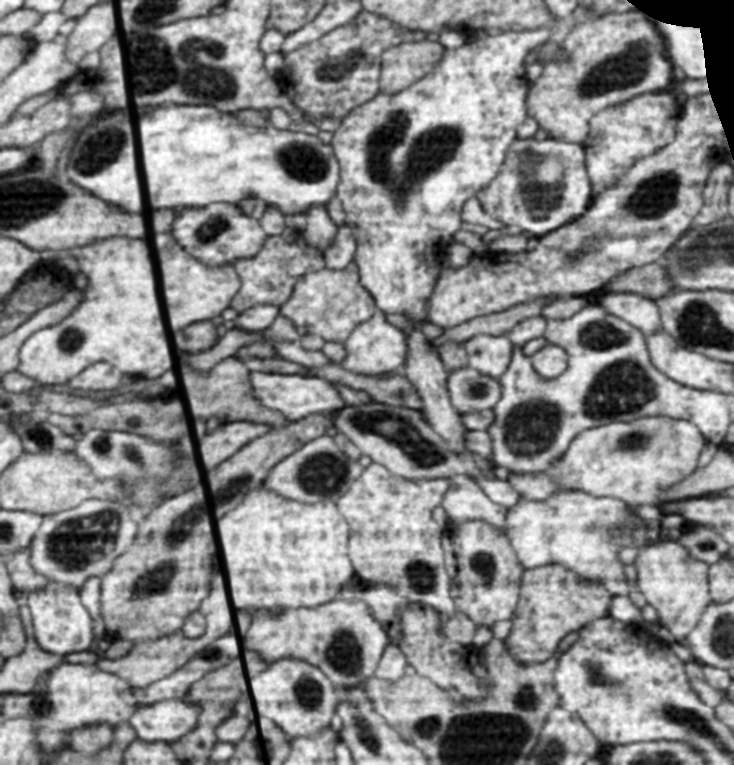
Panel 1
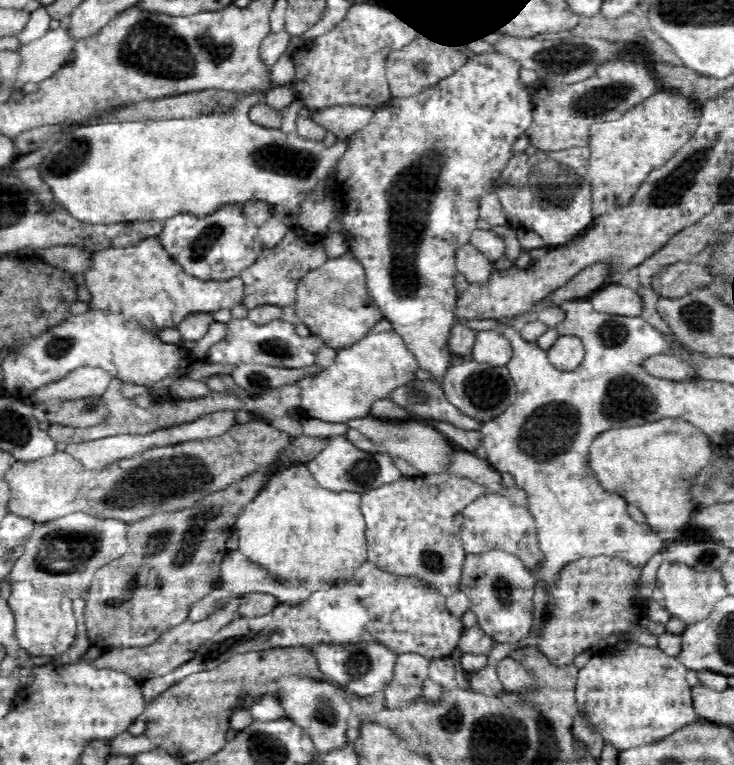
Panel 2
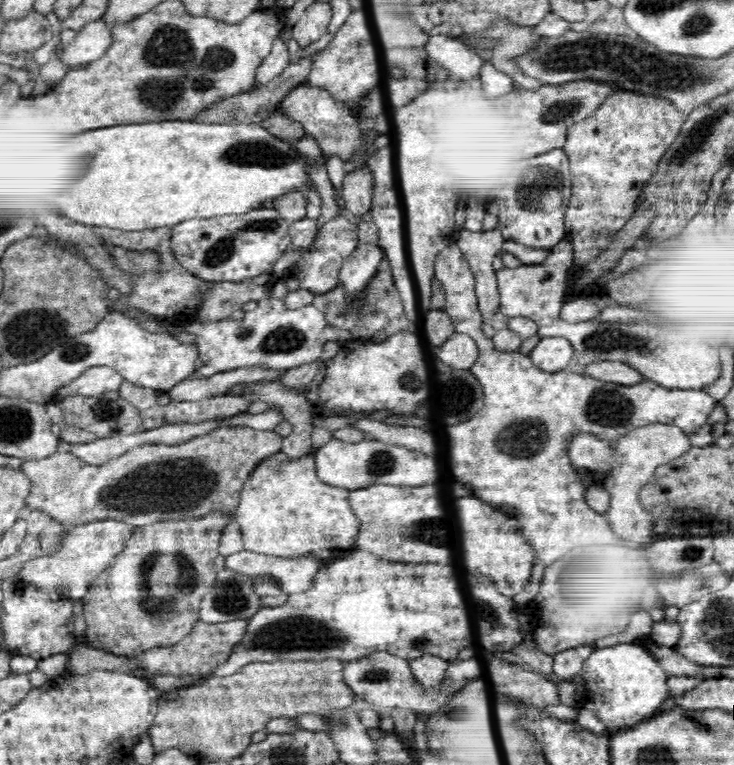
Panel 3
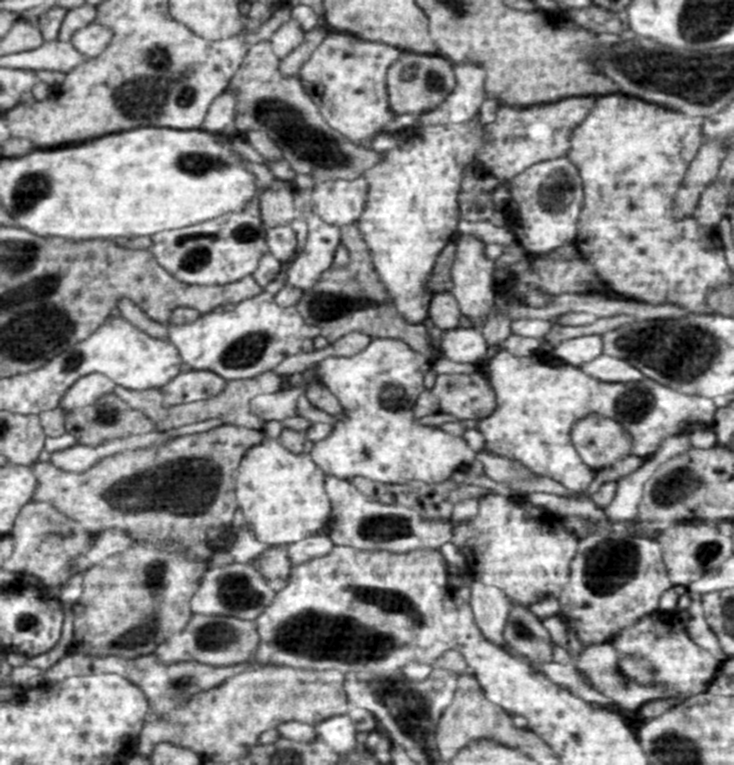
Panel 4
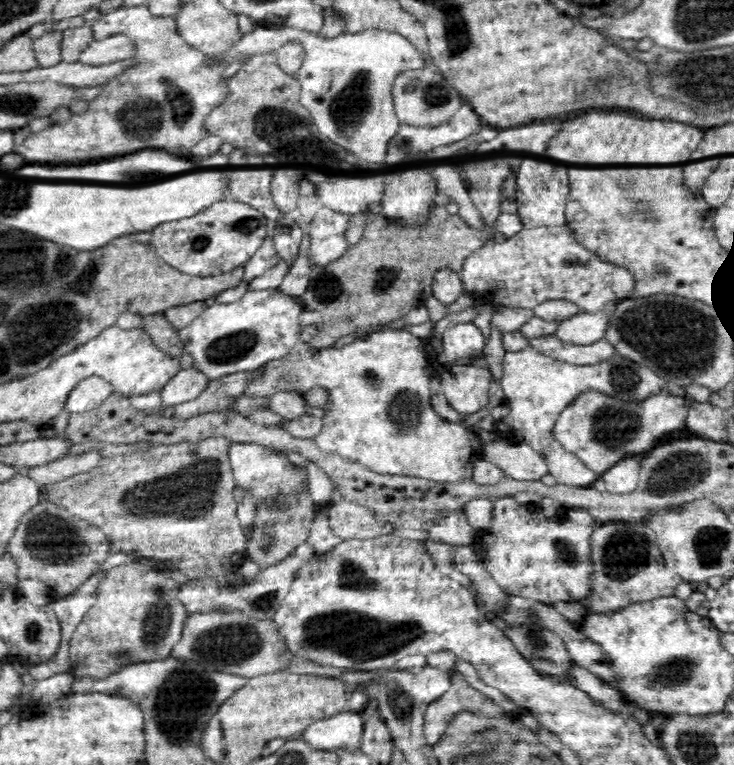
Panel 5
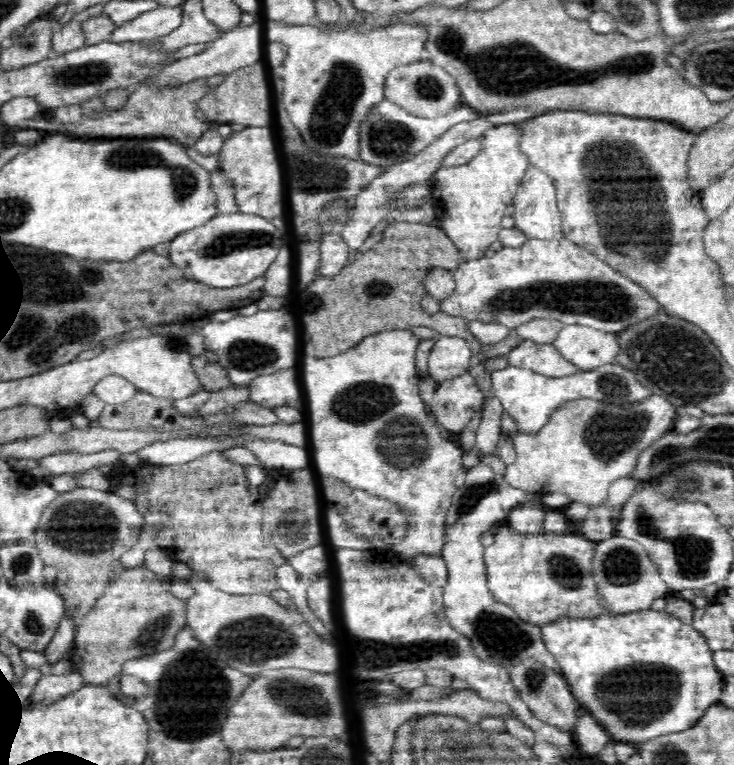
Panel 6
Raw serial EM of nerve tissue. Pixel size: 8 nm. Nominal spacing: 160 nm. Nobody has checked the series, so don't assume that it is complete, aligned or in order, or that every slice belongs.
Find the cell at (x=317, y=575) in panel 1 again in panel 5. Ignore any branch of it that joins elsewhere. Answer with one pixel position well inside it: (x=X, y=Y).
(x=269, y=477)

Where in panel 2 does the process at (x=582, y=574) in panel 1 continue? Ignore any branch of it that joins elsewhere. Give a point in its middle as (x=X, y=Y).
(x=543, y=440)

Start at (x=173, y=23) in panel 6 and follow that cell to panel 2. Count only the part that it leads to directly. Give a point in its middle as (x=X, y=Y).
(x=41, y=60)

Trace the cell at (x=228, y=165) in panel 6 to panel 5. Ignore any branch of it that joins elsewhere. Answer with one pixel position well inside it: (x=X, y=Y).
(x=250, y=182)

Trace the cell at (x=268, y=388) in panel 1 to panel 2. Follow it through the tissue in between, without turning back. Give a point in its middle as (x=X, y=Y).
(x=369, y=372)

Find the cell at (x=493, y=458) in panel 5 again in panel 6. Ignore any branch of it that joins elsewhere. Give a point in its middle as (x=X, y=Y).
(x=588, y=449)

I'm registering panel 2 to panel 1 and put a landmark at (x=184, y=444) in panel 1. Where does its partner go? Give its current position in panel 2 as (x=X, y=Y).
(x=178, y=446)

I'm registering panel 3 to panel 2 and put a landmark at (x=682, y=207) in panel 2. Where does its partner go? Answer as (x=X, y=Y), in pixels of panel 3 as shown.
(x=665, y=210)

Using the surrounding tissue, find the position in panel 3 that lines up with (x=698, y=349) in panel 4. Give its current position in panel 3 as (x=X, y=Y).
(x=674, y=347)

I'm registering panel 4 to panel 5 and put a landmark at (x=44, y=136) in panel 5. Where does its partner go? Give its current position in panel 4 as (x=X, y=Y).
(x=46, y=118)

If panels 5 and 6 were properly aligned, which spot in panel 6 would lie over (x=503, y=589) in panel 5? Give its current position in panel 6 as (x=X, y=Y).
(x=493, y=607)

